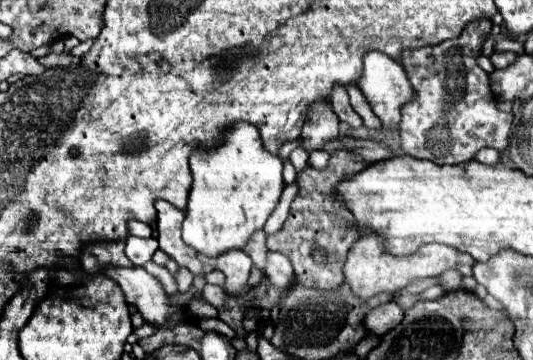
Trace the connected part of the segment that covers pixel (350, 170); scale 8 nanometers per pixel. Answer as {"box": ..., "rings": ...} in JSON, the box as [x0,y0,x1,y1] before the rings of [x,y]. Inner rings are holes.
{"box":[267,149,367,289],"rings":[[[339,149],[331,155],[325,169],[319,171],[313,167],[305,167],[297,175],[299,191],[291,205],[289,217],[275,235],[267,237],[267,249],[279,251],[291,259],[295,277],[299,283],[303,283],[307,287],[319,287],[319,289],[333,289],[343,283],[343,279],[345,279],[343,261],[345,261],[351,245],[359,239],[359,225],[355,225],[355,217],[351,217],[351,211],[345,205],[339,205],[339,199],[335,197],[335,193],[337,193],[339,181],[363,171],[365,165],[367,165],[367,161],[363,161],[361,155]],[[315,243],[319,243],[321,247],[325,247],[329,251],[327,265],[317,265],[311,259],[311,249]]]}

